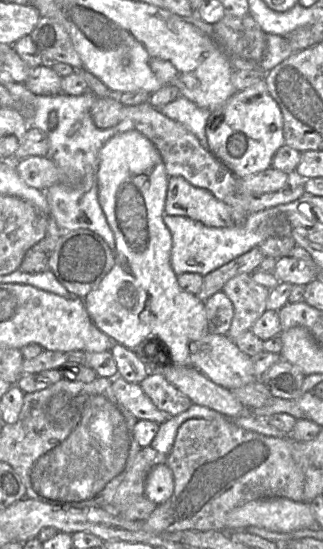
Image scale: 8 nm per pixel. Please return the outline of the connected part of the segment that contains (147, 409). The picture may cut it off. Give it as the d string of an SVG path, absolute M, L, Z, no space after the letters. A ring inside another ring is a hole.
M119 375L111 380L113 393L118 401L138 420L150 420L162 424L173 417L159 410L138 383L128 382Z

